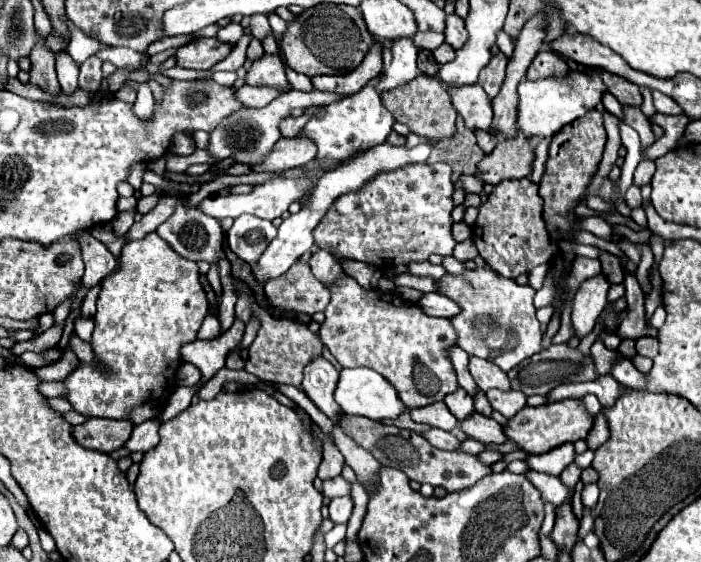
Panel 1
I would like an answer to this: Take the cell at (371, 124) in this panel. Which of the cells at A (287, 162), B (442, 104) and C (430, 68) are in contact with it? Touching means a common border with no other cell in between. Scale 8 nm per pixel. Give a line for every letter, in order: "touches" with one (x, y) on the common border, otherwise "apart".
A: touches (312, 140)
B: touches (385, 107)
C: apart

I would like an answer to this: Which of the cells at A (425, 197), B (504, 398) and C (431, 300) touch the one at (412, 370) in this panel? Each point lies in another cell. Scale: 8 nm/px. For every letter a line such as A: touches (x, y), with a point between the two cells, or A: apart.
A: touches (331, 253)
B: apart
C: touches (429, 314)

